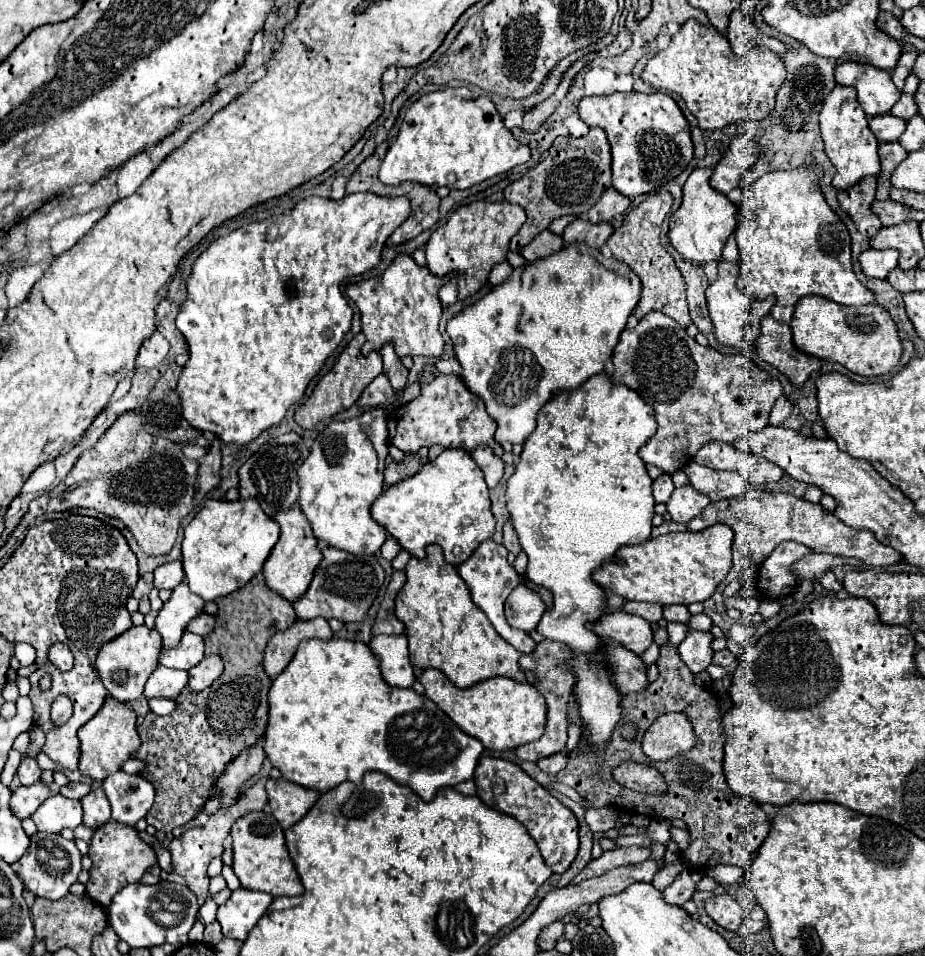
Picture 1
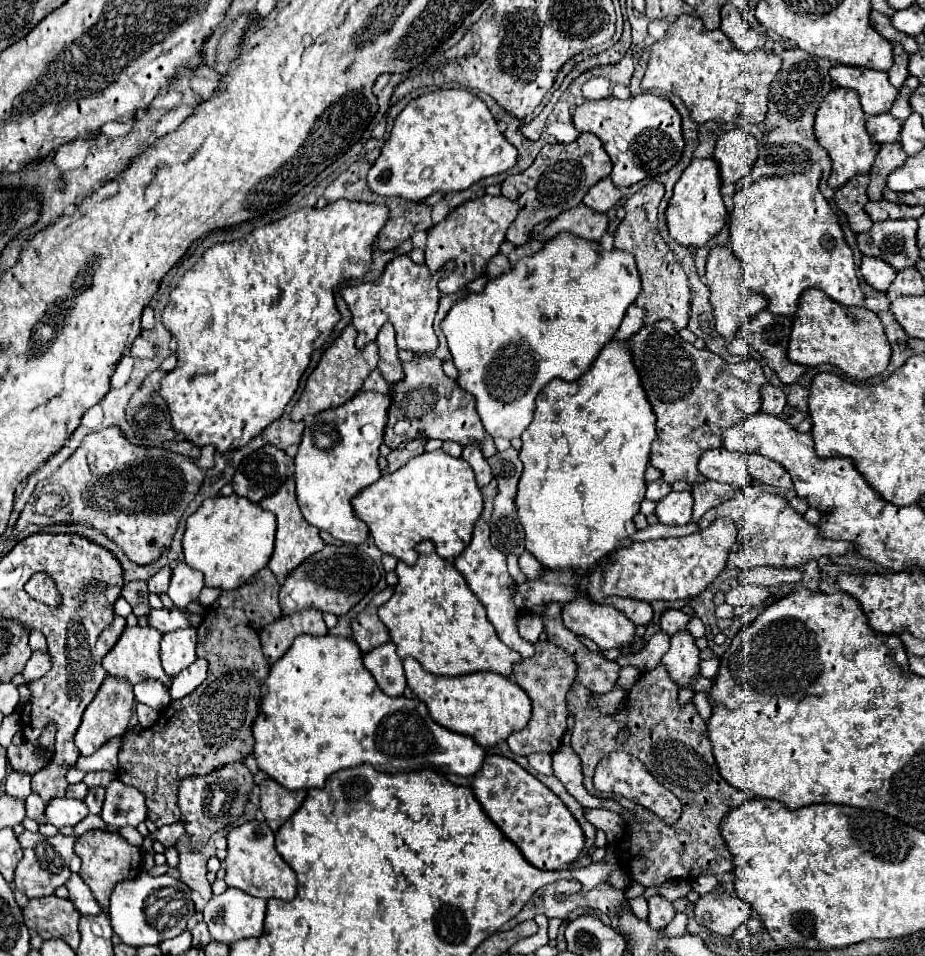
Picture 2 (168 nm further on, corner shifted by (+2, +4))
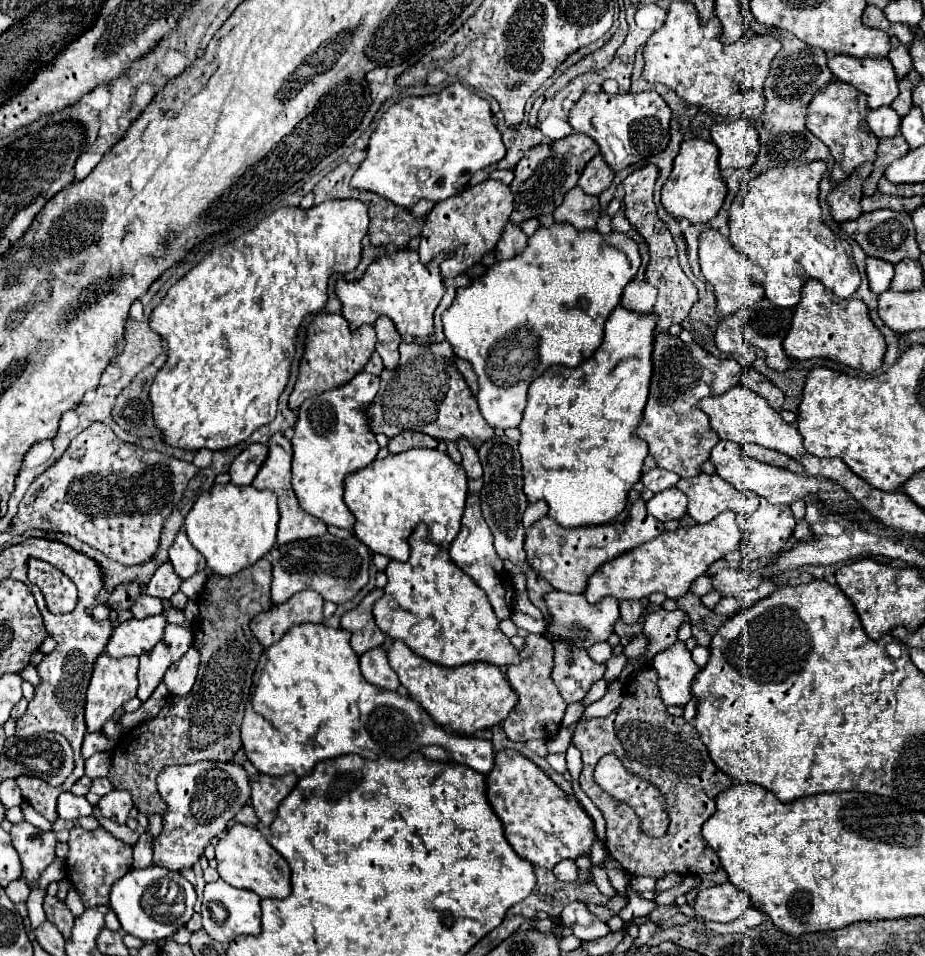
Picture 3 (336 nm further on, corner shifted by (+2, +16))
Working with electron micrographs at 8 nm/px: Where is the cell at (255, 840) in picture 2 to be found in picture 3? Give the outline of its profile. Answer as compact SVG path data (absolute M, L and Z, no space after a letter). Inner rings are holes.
M235 824L227 830L225 838L221 838L215 846L215 858L217 858L217 872L219 876L235 886L255 892L259 898L287 898L291 894L291 868L281 858L269 842L263 838L263 834L257 828L249 828L243 824Z

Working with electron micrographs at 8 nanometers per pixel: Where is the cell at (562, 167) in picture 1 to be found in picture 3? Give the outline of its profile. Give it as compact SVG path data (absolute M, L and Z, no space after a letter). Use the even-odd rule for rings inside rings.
M573 134L565 140L557 140L551 144L539 144L529 150L529 156L521 158L515 166L515 178L511 182L511 192L515 196L515 208L511 214L513 224L521 224L529 218L539 218L543 214L551 214L561 202L563 196L577 186L577 180L585 168L585 164L599 154L599 146L587 134Z

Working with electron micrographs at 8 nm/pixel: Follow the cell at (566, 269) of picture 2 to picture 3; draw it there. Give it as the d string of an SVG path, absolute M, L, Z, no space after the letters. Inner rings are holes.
M555 222L549 228L537 228L521 254L505 262L495 262L467 288L457 290L451 308L443 314L443 330L455 354L473 364L479 376L477 404L493 428L517 428L521 424L527 406L527 388L547 366L563 364L573 368L593 356L603 340L603 326L613 308L619 306L623 288L635 278L639 264L639 248L629 236L617 232L603 236L597 230L579 232L571 224Z

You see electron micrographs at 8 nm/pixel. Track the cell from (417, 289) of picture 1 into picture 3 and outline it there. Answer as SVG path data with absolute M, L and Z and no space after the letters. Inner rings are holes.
M397 250L387 256L375 258L365 270L361 280L345 282L339 280L335 294L343 304L343 316L349 322L349 330L357 330L361 324L375 324L379 316L393 320L397 332L411 336L431 336L433 334L433 312L439 306L445 286L441 282L441 272L437 262L421 264L415 250Z

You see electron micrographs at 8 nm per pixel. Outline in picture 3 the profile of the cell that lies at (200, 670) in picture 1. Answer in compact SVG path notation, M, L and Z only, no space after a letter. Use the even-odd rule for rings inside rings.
M191 646L183 658L179 658L175 664L169 666L169 670L165 672L165 684L167 690L175 696L185 696L197 676L197 668L199 668L199 652Z

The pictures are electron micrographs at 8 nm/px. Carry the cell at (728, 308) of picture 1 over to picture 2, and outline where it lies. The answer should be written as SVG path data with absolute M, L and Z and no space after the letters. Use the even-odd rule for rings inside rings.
M715 246L709 256L707 256L707 272L705 272L705 282L711 290L711 306L713 306L713 314L715 314L715 326L717 332L725 338L733 338L735 332L747 324L753 316L757 316L757 312L767 308L767 298L763 294L757 294L753 290L747 290L741 286L741 274L743 268L737 256L733 256L733 252L725 246Z

